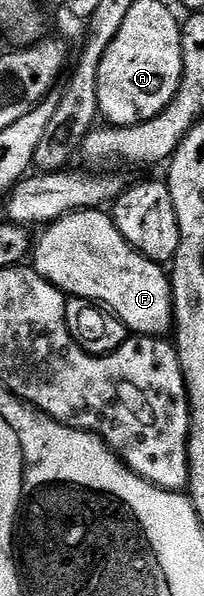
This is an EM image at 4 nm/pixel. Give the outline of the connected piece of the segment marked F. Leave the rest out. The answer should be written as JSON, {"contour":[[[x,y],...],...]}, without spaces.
{"contour":[[[93,207],[69,213],[53,221],[43,230],[40,242],[35,242],[34,268],[40,276],[55,285],[69,298],[82,297],[86,301],[107,307],[133,334],[159,337],[167,334],[172,327],[172,283],[163,264],[142,256],[118,231],[116,222],[107,212]]]}

